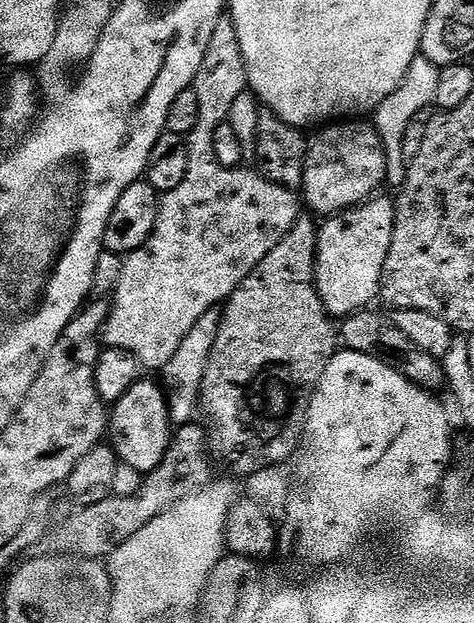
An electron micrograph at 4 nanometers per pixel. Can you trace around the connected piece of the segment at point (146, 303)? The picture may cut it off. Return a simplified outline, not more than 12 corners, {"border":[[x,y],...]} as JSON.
{"border":[[231,18],[190,90],[186,177],[124,259],[105,348],[162,369],[302,215],[214,157],[249,90]]}

